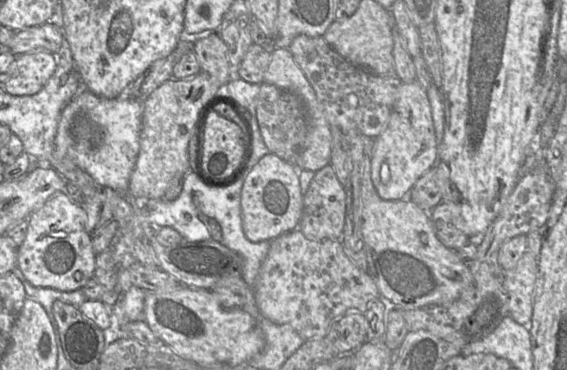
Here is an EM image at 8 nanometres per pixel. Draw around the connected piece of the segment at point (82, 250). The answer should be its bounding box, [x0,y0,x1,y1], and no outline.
[16,191,96,291]

